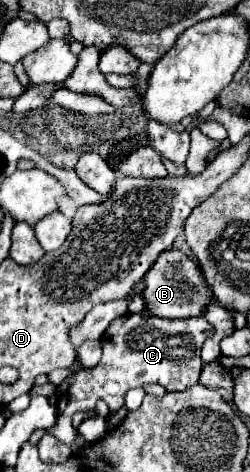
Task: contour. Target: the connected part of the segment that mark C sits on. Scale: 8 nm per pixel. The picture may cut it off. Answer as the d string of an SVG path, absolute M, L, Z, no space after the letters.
M126 314L116 318L102 336L102 360L94 368L68 376L60 384L60 390L56 388L58 422L46 430L47 434L70 446L76 438L76 429L72 425L74 412L88 410L92 417L97 416L92 410L98 400L104 400L110 406L110 412L116 412L124 406L124 394L130 388L146 384L160 384L168 392L184 392L186 388L192 388L196 380L188 380L188 372L200 372L200 348L212 334L212 326L204 318L166 320L150 314Z

